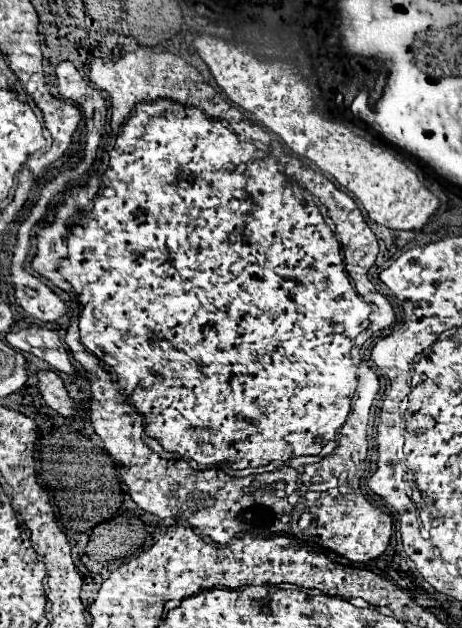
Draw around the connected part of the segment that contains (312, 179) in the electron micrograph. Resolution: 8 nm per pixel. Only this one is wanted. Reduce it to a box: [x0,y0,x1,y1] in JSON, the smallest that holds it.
[30,50,396,562]

